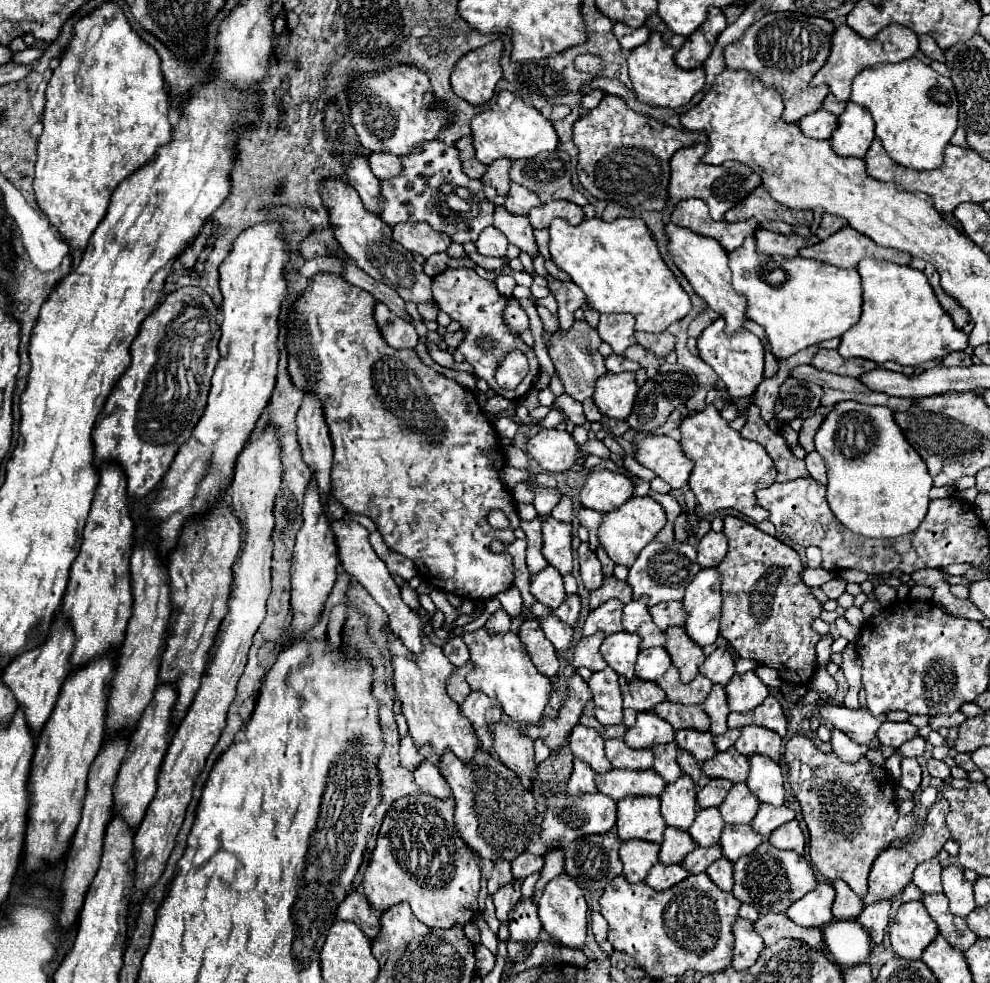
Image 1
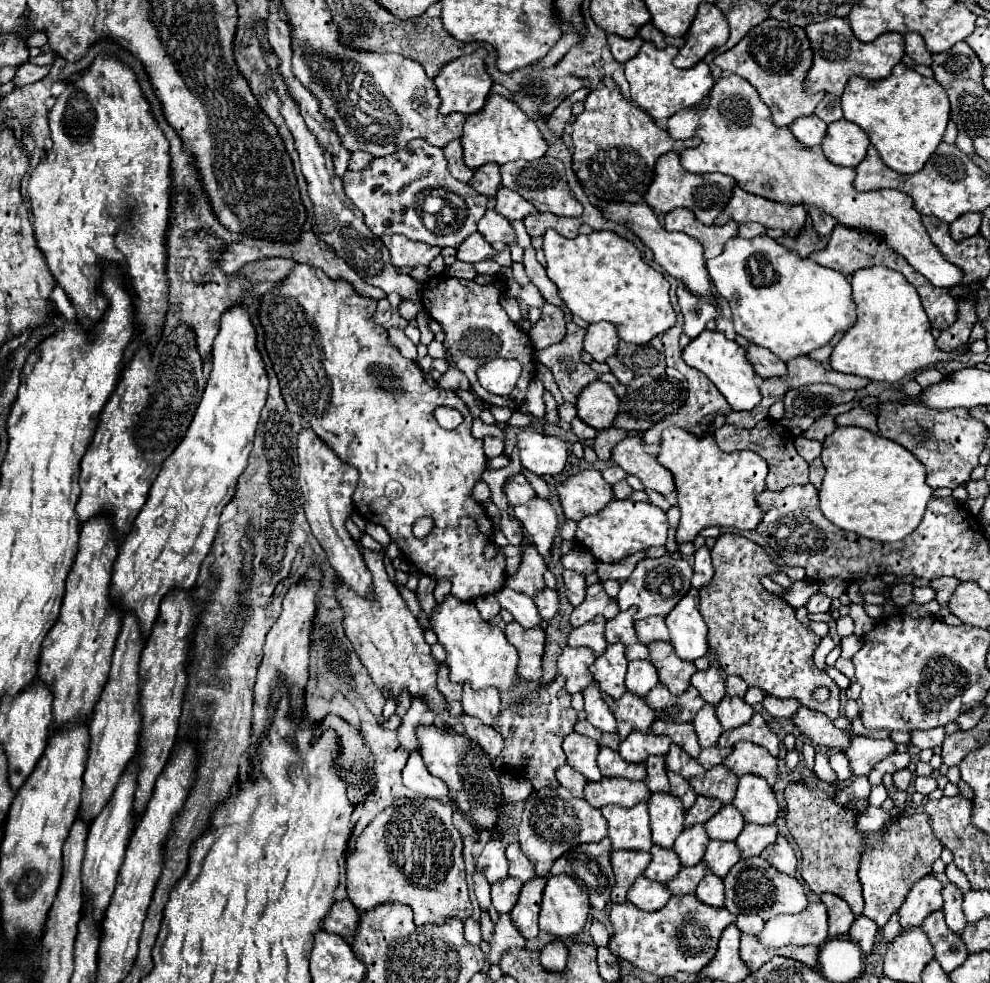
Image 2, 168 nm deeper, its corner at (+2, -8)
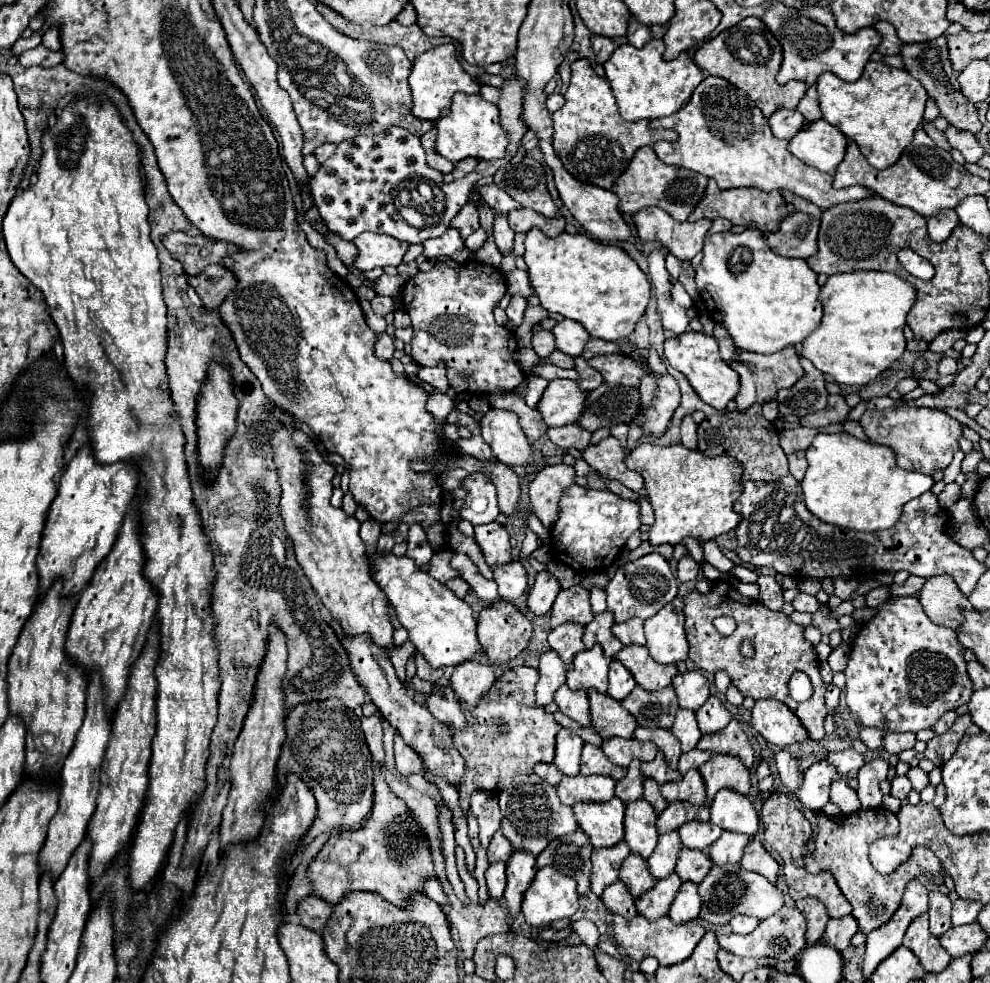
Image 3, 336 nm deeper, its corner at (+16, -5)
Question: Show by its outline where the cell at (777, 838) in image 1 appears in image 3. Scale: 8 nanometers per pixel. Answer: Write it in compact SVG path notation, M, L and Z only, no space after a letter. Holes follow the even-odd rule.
M752 839L744 851L744 857L740 861L740 865L748 871L756 871L764 877L768 877L772 883L776 883L778 877L778 863L774 861L774 857L764 849L764 845L756 839Z

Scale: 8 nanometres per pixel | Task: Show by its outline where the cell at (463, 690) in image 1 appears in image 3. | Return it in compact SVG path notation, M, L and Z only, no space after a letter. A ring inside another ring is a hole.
M416 653L416 667L418 667L418 677L424 681L438 683L442 677L442 671L434 671L432 667L428 667L428 661L420 653Z

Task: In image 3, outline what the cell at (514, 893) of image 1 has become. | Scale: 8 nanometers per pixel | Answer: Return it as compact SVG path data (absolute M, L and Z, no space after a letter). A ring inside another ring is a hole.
M494 863L486 871L486 887L490 899L500 899L506 889L506 865L504 863Z

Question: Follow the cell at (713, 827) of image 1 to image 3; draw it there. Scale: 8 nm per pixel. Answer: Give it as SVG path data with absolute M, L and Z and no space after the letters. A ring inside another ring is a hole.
M678 831L662 833L660 839L658 839L658 845L656 845L656 851L648 857L650 873L656 879L668 877L674 871L674 867L676 867L680 851L682 851L682 841L680 841Z

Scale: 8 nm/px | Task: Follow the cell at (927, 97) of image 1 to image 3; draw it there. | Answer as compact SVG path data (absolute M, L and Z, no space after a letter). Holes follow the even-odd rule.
M870 61L858 81L842 81L834 73L820 75L818 99L822 119L838 127L850 141L856 141L868 163L876 169L892 167L902 151L912 143L914 131L924 119L928 93L906 69L894 69L886 63Z

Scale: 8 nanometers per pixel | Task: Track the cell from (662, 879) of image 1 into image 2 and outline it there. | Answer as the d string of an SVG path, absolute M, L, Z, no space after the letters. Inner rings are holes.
M638 876L634 886L628 890L626 900L644 912L654 912L654 910L660 910L670 900L670 892L666 890L664 884Z

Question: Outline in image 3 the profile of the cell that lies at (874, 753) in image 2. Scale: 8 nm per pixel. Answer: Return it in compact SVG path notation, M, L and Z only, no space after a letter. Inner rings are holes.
M820 759L814 765L810 765L804 773L804 783L798 789L796 797L804 809L820 811L828 801L830 793L830 783L832 777L836 775L836 767L828 763L828 759Z

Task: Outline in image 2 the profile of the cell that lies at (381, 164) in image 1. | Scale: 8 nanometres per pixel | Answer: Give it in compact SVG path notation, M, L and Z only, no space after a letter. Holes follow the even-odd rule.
M356 150L350 154L350 170L362 170L372 160L372 154Z

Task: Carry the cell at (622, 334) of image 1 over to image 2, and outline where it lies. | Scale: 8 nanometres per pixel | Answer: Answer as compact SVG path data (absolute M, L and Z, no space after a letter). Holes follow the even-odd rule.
M600 322L600 324L590 324L584 336L584 350L596 360L604 362L608 356L616 354L618 350L618 332L616 326L610 322Z

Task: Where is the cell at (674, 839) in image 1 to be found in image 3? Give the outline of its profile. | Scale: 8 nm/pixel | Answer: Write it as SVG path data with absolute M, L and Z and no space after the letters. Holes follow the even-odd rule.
M628 855L626 863L620 867L620 879L628 885L632 895L640 897L644 891L652 889L656 885L656 879L648 871L648 863L640 855Z

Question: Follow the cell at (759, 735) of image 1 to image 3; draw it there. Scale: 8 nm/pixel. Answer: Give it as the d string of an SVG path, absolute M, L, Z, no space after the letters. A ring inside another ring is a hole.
M716 753L716 755L712 755L712 759L708 763L704 763L700 767L700 773L706 783L708 803L724 787L730 787L744 795L750 791L750 769L742 763L742 759L738 755Z

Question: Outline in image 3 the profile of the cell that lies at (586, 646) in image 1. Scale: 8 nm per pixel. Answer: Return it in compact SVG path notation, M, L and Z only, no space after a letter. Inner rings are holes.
M550 649L540 657L538 671L540 671L540 681L536 685L536 703L548 705L554 701L554 693L558 691L558 687L566 683L568 665L560 659L560 655L556 655L556 651Z

